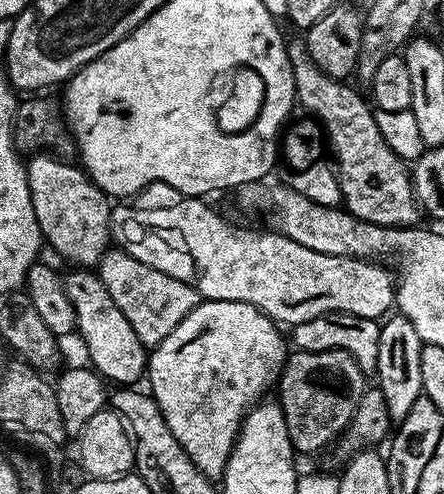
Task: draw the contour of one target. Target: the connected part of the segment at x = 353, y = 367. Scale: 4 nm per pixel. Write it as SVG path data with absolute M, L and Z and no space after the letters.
M298 348L287 357L276 383L276 401L288 424L288 436L299 455L314 454L346 433L360 400L368 388L368 376L343 350Z

